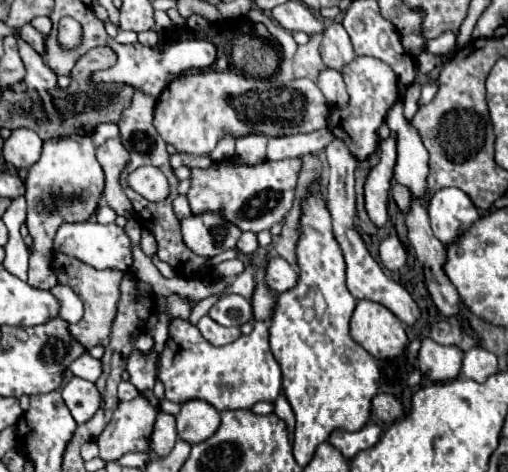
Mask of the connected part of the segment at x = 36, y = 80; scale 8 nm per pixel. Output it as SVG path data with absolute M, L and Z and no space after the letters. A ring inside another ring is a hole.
M16 35L16 39L18 39L20 57L22 57L24 67L26 67L24 83L28 85L28 89L36 89L36 91L50 91L50 89L54 89L58 85L56 73L44 63L44 59L20 35Z

